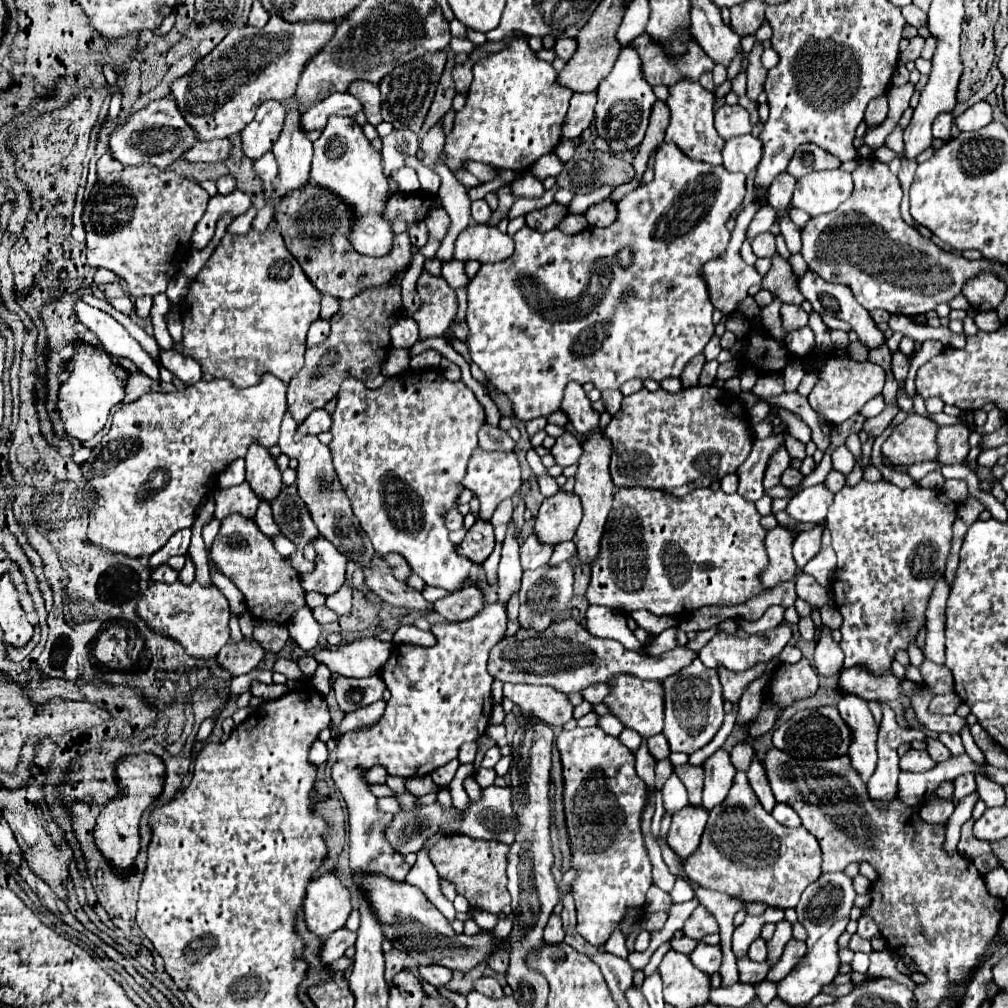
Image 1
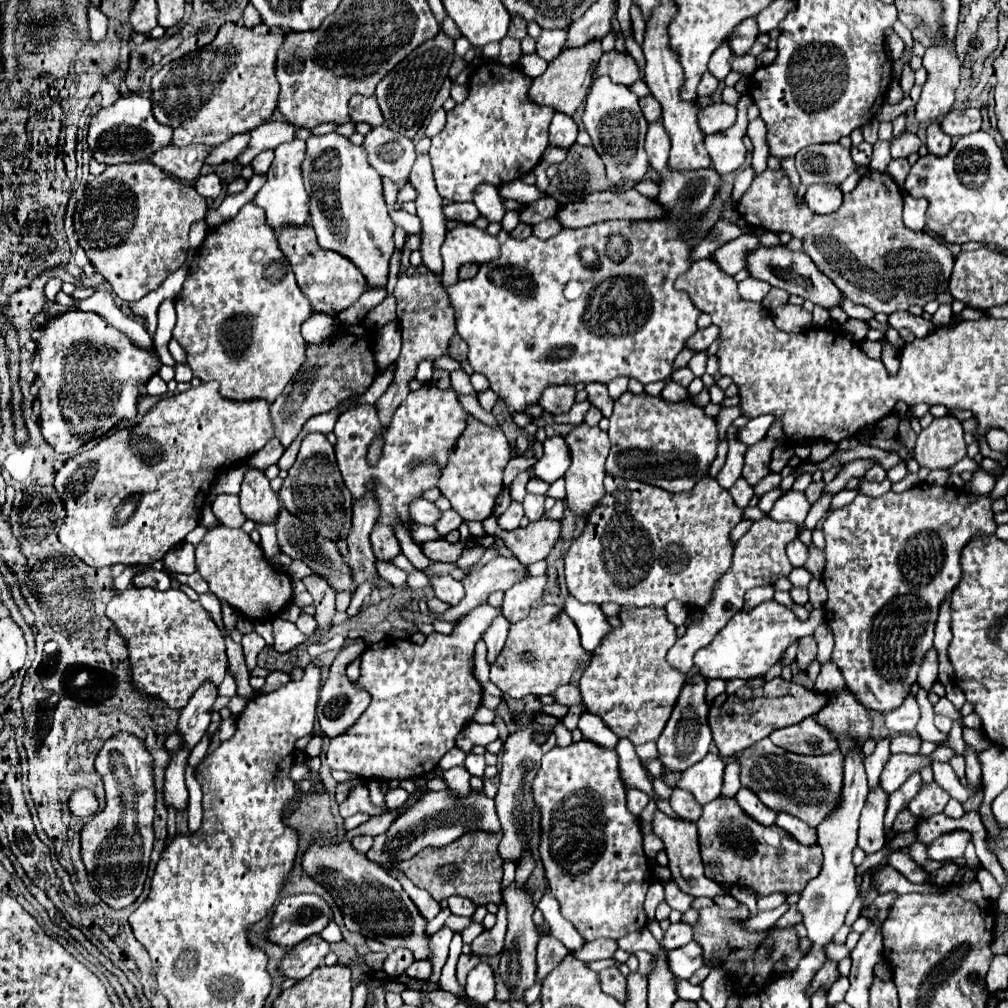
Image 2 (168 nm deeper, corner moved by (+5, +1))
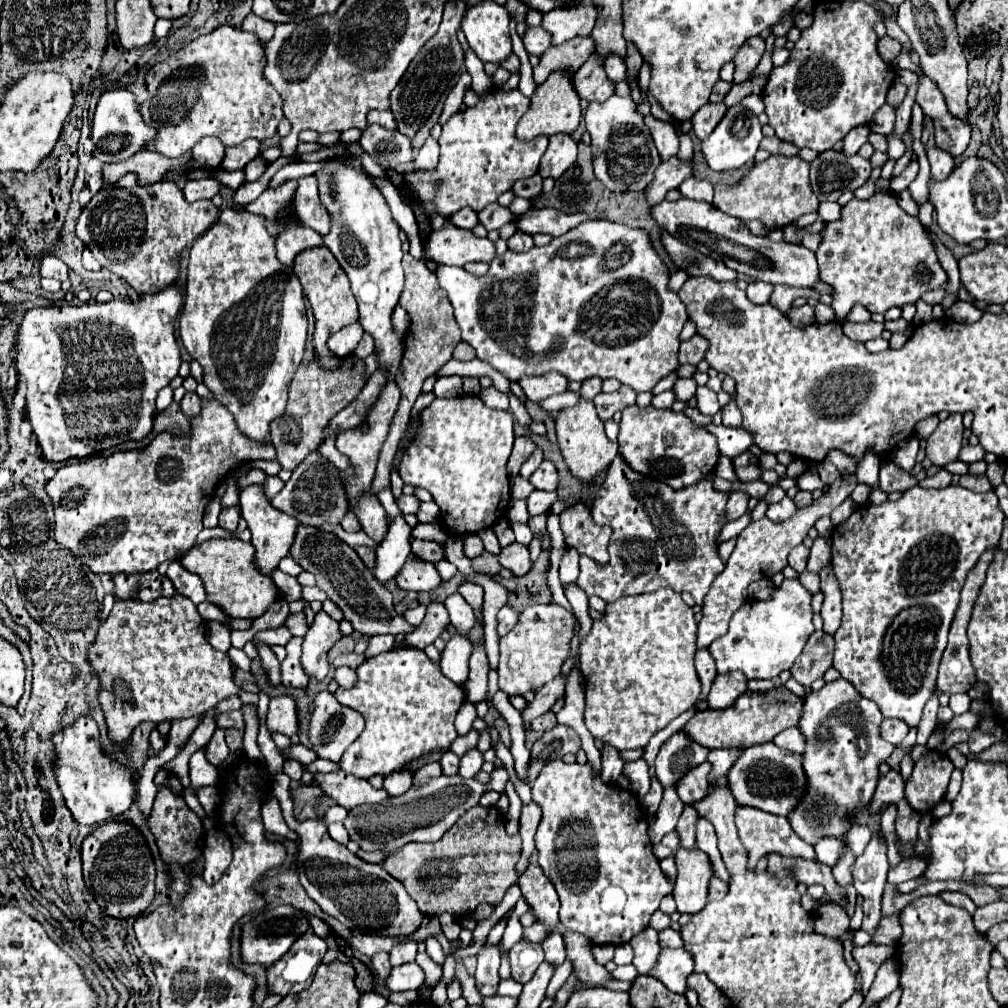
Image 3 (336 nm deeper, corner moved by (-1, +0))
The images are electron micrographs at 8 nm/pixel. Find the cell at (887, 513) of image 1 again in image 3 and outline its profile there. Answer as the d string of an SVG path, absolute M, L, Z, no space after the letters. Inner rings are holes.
M915 485L897 501L857 507L845 523L833 529L831 569L843 597L841 627L833 635L833 667L863 697L875 701L883 717L903 719L909 727L919 725L921 711L935 687L937 667L947 647L947 633L959 605L963 581L979 557L999 545L1003 519L1005 515L993 491L973 493L959 485L945 489L923 489Z

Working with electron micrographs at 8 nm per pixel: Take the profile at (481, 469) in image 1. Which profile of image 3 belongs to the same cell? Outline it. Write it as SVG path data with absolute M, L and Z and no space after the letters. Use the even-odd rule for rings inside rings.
M463 395L455 399L435 399L429 409L423 411L423 437L407 449L401 461L399 475L405 483L427 489L435 503L441 507L441 523L451 535L477 533L493 527L507 511L511 501L509 495L509 473L507 459L513 447L513 417L507 411L489 409L479 397Z

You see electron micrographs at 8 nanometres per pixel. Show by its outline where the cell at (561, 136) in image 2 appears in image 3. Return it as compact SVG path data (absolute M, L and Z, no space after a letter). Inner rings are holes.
M555 133L549 137L549 147L541 159L539 175L541 177L559 177L567 167L577 159L577 141L567 133Z

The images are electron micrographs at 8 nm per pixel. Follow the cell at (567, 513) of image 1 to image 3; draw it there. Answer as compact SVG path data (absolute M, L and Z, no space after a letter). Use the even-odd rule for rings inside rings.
M511 543L509 547L501 549L499 561L503 567L513 571L517 577L529 573L529 569L533 567L533 561L529 557L529 547L523 543Z

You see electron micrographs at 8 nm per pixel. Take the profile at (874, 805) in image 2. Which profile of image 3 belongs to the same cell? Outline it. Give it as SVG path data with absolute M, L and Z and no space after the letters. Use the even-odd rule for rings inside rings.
M873 831L873 837L863 855L857 857L855 867L855 889L865 899L863 901L863 925L861 929L873 935L881 919L881 895L887 883L889 863L887 863L887 845L881 837L881 831Z

